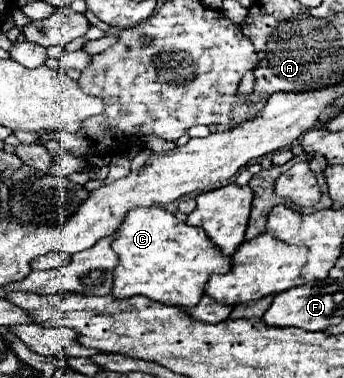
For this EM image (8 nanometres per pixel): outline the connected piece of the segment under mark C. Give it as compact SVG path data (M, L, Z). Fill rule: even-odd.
M138 207L132 209L122 225L118 227L118 237L112 243L114 251L120 255L120 265L114 271L114 289L112 295L118 299L144 295L148 299L172 305L172 307L194 307L202 295L204 287L212 273L228 273L232 269L232 259L222 255L222 251L204 235L204 229L190 227L178 221L170 211L164 207Z

